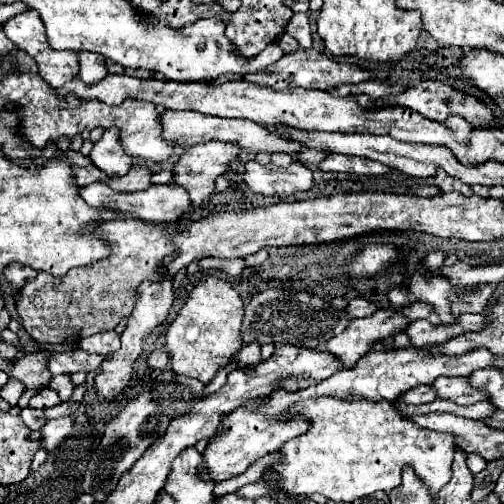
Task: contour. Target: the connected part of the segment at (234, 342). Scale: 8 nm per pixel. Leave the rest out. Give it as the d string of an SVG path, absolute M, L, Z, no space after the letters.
M204 277L166 331L166 347L170 351L172 371L194 377L202 383L210 383L218 367L232 363L236 353L244 347L242 321L244 303L232 285L218 277Z

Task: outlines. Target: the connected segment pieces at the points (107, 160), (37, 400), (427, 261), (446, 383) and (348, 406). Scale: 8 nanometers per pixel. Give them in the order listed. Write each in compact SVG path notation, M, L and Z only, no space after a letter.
M106 129L104 135L100 137L100 141L94 143L90 161L100 171L104 171L108 177L126 175L128 169L132 167L132 157L128 157L128 153L124 153L124 149L120 145L120 135L116 133L116 129Z
M44 387L42 391L38 391L32 399L30 399L30 407L36 407L36 409L46 409L46 407L52 407L52 405L58 405L60 403L60 397L54 389L50 387Z
M442 251L431 253L423 260L424 267L426 267L428 271L434 272L437 268L444 265L444 260L446 257L447 254Z
M438 377L432 383L432 389L436 391L438 399L448 399L456 405L472 405L476 401L488 399L486 393L480 393L478 389L472 389L466 381L466 377Z
M318 397L308 401L298 401L290 413L300 413L310 419L310 427L304 435L288 441L280 447L280 453L284 455L284 463L270 465L268 469L274 469L280 473L282 481L280 485L294 495L312 495L320 493L326 499L332 501L344 501L352 503L360 497L372 495L374 491L392 491L396 485L400 485L402 467L410 465L416 475L422 479L422 483L428 487L430 495L436 497L436 493L448 483L452 475L452 457L456 451L456 437L452 433L432 433L430 429L418 427L412 423L406 415L402 415L394 403L388 405L388 401L364 401L362 397L352 397L352 401L340 401L334 397Z

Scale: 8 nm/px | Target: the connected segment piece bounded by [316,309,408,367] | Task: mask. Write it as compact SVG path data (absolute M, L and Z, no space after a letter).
M378 309L370 317L352 319L340 335L324 341L324 345L318 345L316 349L332 353L342 363L342 367L354 367L356 361L368 353L374 341L396 335L398 331L404 331L406 325L408 321L402 317L402 313L392 309Z

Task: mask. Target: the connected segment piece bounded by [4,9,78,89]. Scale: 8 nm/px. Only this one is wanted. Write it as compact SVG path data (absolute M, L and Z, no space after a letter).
M24 11L16 17L12 17L10 21L4 23L4 33L8 33L8 39L18 47L24 49L36 63L38 63L38 71L42 75L44 81L48 81L54 89L60 89L60 85L64 85L66 81L72 81L72 77L78 75L78 53L72 51L56 51L48 45L46 41L46 33L44 33L44 23L40 19L40 15L36 11Z

